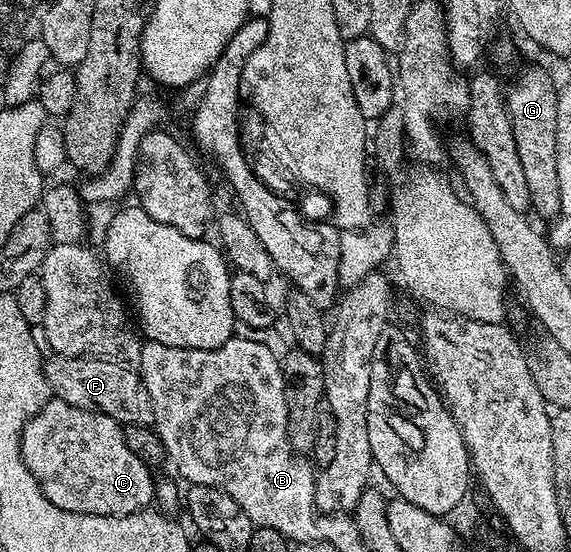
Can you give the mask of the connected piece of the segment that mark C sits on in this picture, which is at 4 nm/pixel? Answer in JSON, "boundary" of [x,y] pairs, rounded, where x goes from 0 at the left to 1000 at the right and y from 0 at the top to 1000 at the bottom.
{"boundary":[[[96,719],[86,723],[81,734],[74,734],[74,741],[67,748],[60,748],[60,755],[53,755],[53,763],[44,770],[42,783],[35,788],[35,832],[46,842],[46,850],[53,850],[53,857],[67,871],[67,879],[74,886],[77,899],[95,915],[102,915],[102,922],[116,922],[123,929],[214,937],[228,929],[261,924],[261,920],[268,917],[273,900],[273,875],[270,873],[270,866],[266,868],[268,855],[254,839],[242,835],[240,824],[221,808],[217,774],[214,768],[207,763],[200,763],[200,755],[186,755],[170,745],[145,745],[130,734],[116,734],[116,726]]]}

